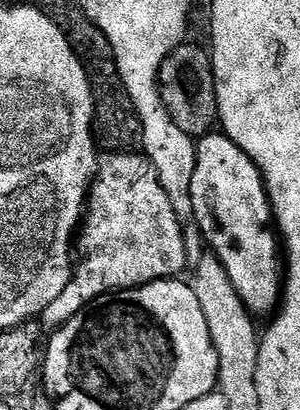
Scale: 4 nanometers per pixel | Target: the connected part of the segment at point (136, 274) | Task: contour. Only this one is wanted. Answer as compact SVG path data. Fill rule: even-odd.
M110 152L98 163L98 173L88 195L88 209L80 226L80 237L76 242L76 265L68 288L40 316L43 327L63 326L72 316L81 314L90 303L106 294L119 290L132 290L135 286L146 286L149 282L174 280L186 266L186 238L174 212L175 203L164 192L160 176L150 159L142 152Z

